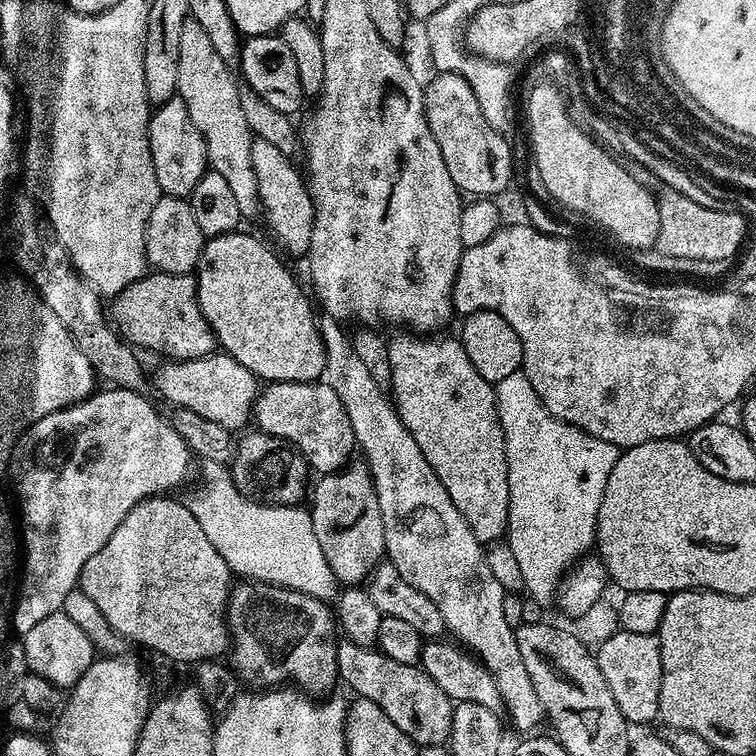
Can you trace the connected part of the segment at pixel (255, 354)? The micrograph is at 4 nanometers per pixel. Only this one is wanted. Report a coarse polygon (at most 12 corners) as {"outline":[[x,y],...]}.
{"outline":[[258,237],[194,272],[217,345],[261,381],[319,381],[317,309]]}

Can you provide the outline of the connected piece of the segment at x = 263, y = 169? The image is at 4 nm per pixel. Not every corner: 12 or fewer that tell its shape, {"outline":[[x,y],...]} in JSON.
{"outline":[[253,139],[263,219],[292,256],[312,241],[305,177],[278,146]]}

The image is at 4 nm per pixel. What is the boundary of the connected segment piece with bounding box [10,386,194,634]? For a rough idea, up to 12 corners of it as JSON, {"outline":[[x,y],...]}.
{"outline":[[147,395],[20,433],[13,633],[61,611],[126,514],[194,453]]}

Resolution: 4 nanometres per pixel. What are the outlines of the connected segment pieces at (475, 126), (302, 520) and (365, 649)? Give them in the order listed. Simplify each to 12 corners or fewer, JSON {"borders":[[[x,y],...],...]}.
{"borders":[[[453,72],[424,89],[424,117],[454,186],[496,198],[509,137]],[[207,461],[187,506],[237,577],[335,601],[311,511]],[[341,639],[338,677],[416,745],[447,745],[453,700],[415,664]]]}

